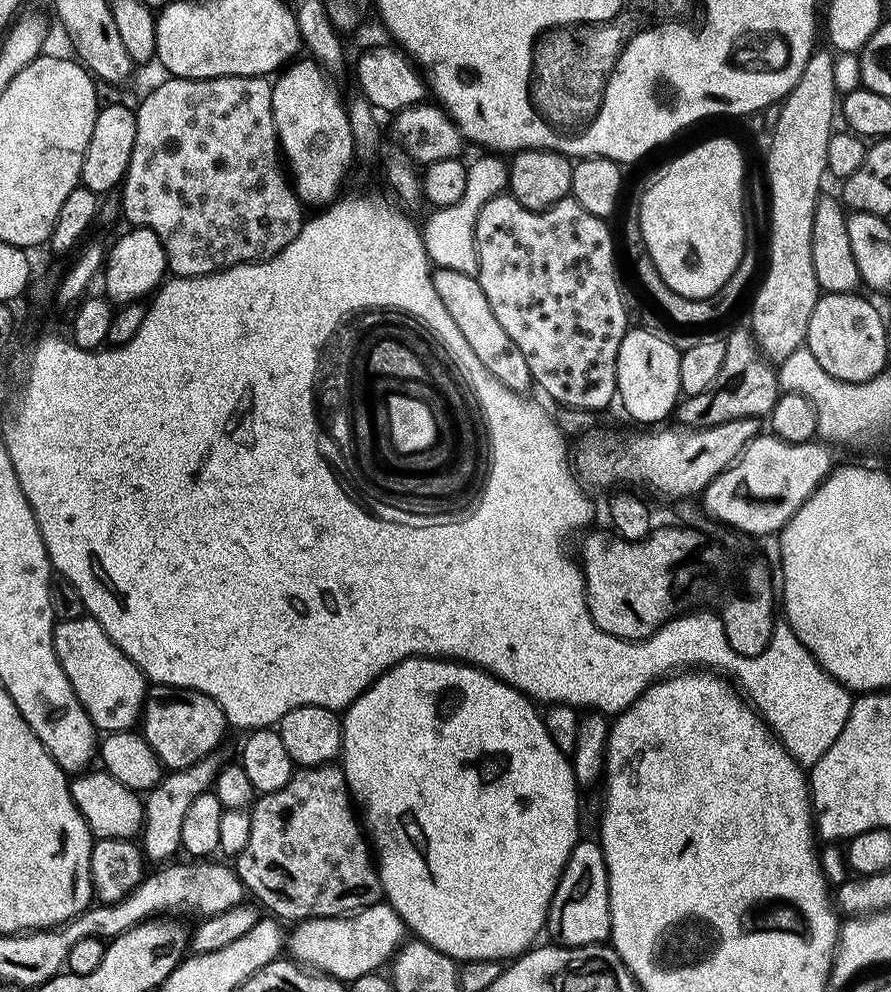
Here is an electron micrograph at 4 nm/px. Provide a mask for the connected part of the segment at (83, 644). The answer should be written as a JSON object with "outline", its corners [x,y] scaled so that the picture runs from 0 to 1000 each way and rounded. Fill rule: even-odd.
{"outline":[[[98,619],[70,625],[59,632],[58,642],[83,700],[88,700],[88,708],[109,735],[117,740],[152,735],[168,702],[168,686],[162,676],[126,646],[123,639],[114,635],[112,626]]]}

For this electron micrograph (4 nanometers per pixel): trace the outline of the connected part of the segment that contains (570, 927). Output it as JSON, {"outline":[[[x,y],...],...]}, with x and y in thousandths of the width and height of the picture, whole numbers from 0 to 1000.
{"outline":[[[652,846],[642,855],[640,865],[634,869],[629,887],[620,902],[620,908],[615,914],[614,939],[620,939],[621,949],[627,950],[635,956],[649,954],[662,954],[663,952],[679,951],[687,943],[687,930],[685,929],[685,897],[682,896],[682,878],[680,877],[680,865],[668,846]]]}

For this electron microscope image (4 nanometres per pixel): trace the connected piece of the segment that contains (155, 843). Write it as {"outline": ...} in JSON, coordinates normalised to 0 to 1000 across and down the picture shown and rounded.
{"outline":[[[239,760],[237,762],[232,762],[231,764],[227,764],[222,768],[218,768],[218,772],[209,772],[208,774],[199,774],[196,776],[190,777],[187,781],[181,785],[178,790],[175,790],[174,792],[171,793],[171,795],[164,800],[164,805],[160,807],[160,813],[162,813],[162,834],[159,836],[159,844],[162,843],[162,847],[159,846],[159,858],[165,864],[167,868],[171,867],[184,867],[187,868],[190,865],[187,863],[193,863],[200,856],[203,854],[202,850],[202,838],[204,837],[204,829],[209,825],[209,817],[213,817],[213,813],[218,808],[218,804],[222,804],[228,798],[235,797],[241,791],[242,788],[242,782],[245,779],[247,779],[248,773],[249,773],[249,766],[246,766],[246,761]]]}

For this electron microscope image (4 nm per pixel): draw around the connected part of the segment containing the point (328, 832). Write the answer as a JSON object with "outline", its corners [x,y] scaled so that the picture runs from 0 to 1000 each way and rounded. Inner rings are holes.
{"outline":[[[380,769],[359,770],[356,774],[333,773],[328,779],[325,788],[321,788],[321,792],[316,792],[316,796],[295,799],[282,811],[281,820],[283,832],[279,837],[279,848],[276,849],[275,855],[269,858],[268,862],[264,864],[263,875],[270,889],[274,890],[275,896],[282,902],[284,899],[288,903],[286,906],[297,916],[301,914],[306,919],[302,919],[306,924],[313,925],[315,928],[336,929],[347,927],[348,925],[361,925],[363,923],[389,923],[397,919],[404,919],[411,913],[420,913],[421,911],[428,910],[431,898],[426,892],[426,880],[423,872],[420,870],[420,863],[415,858],[414,848],[406,838],[406,831],[402,826],[401,816],[397,814],[395,799],[391,797],[391,789],[386,783],[385,773]]]}

